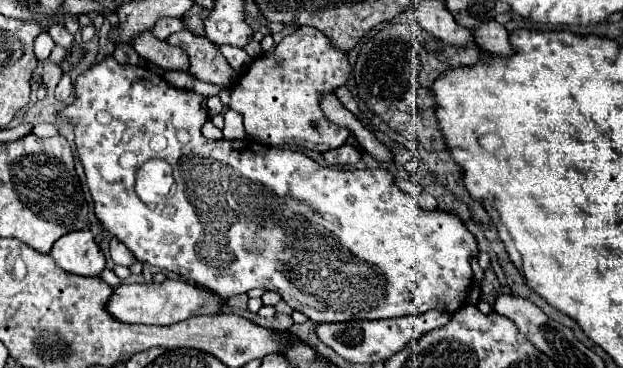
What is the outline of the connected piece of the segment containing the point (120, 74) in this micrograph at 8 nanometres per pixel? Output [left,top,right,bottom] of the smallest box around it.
[61,58,477,324]

